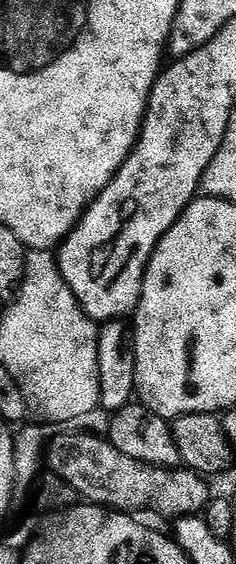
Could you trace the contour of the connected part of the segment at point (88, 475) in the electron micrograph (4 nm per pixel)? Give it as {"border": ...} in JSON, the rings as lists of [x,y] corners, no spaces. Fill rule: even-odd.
{"border":[[[66,433],[54,436],[47,446],[47,465],[56,477],[75,487],[78,498],[118,511],[153,508],[172,519],[188,519],[200,514],[211,500],[204,476],[192,469],[159,469],[123,455],[107,439],[89,433]]]}

